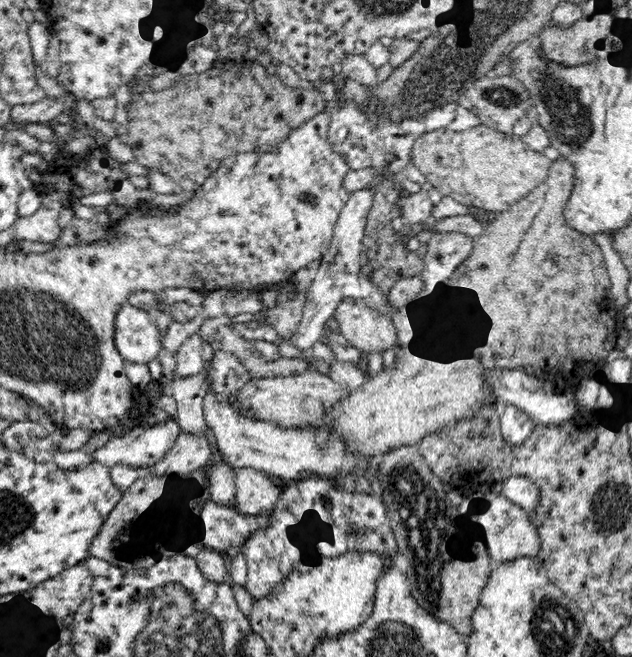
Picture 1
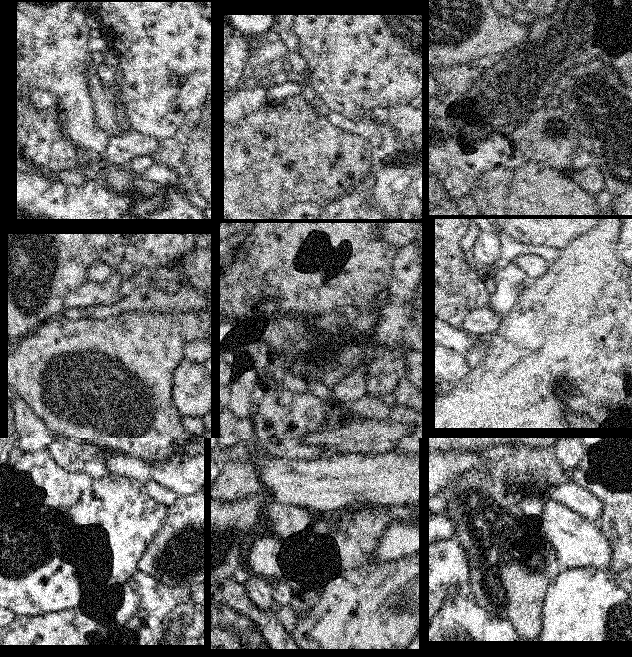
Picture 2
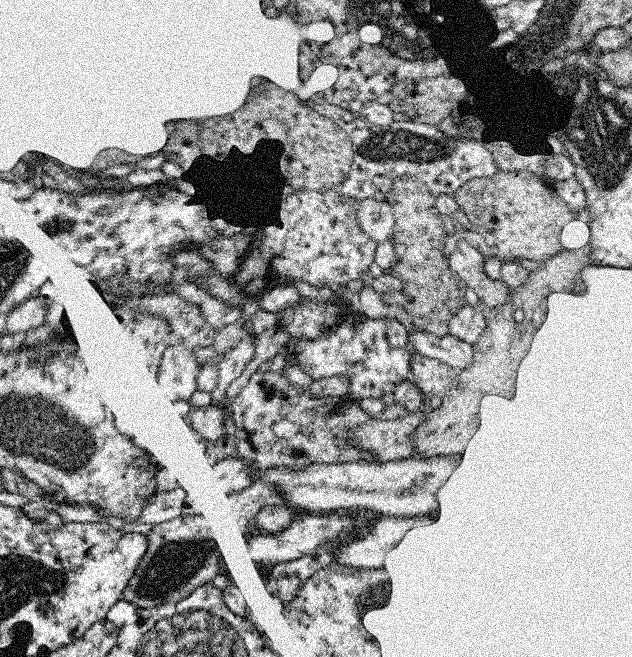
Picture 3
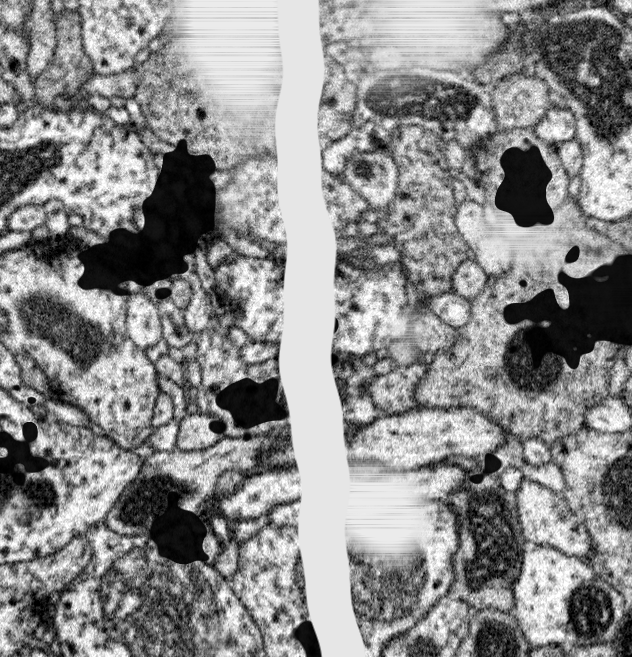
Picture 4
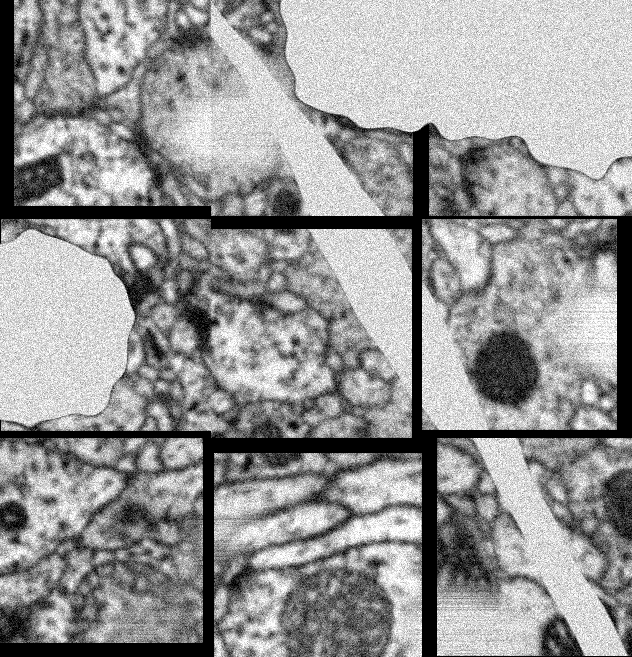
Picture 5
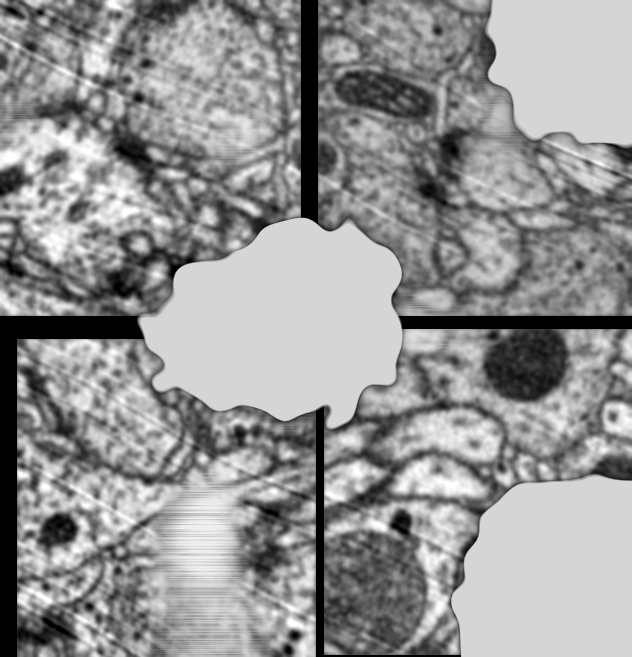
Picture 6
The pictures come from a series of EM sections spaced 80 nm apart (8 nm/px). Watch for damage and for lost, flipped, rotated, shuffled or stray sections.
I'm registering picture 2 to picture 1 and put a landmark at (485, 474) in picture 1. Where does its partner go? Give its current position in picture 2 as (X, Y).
(540, 483)

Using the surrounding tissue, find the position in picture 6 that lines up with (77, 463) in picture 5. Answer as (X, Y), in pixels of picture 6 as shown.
(122, 478)

